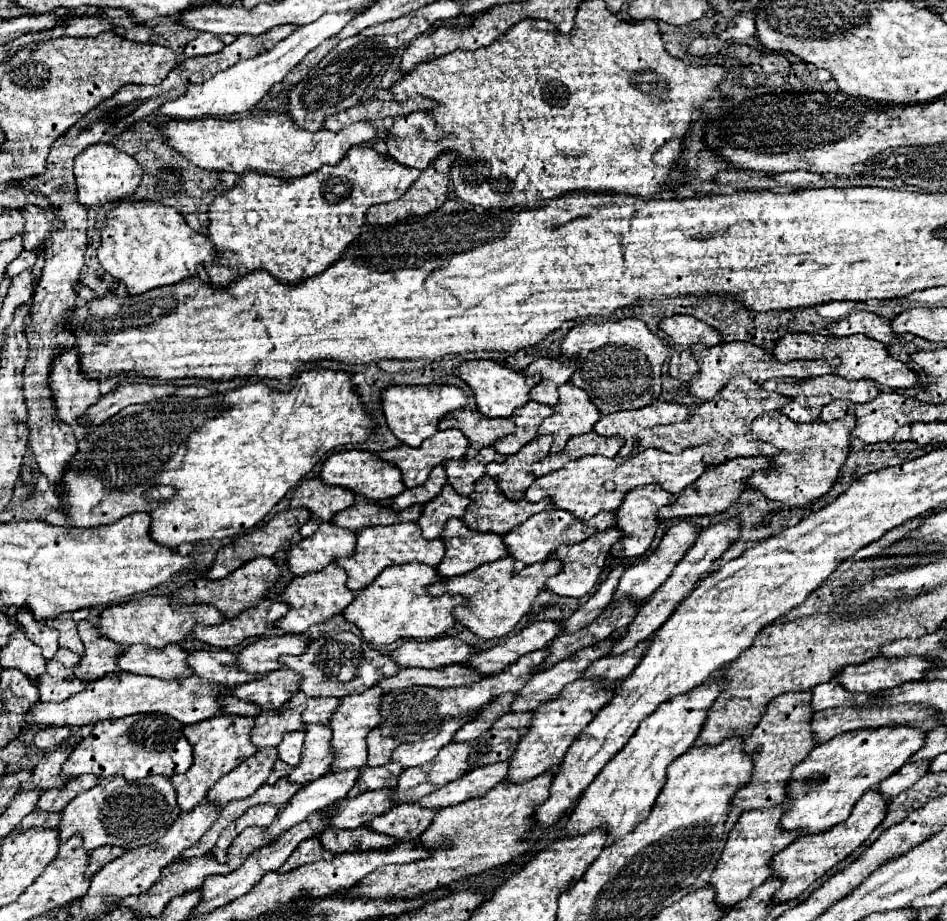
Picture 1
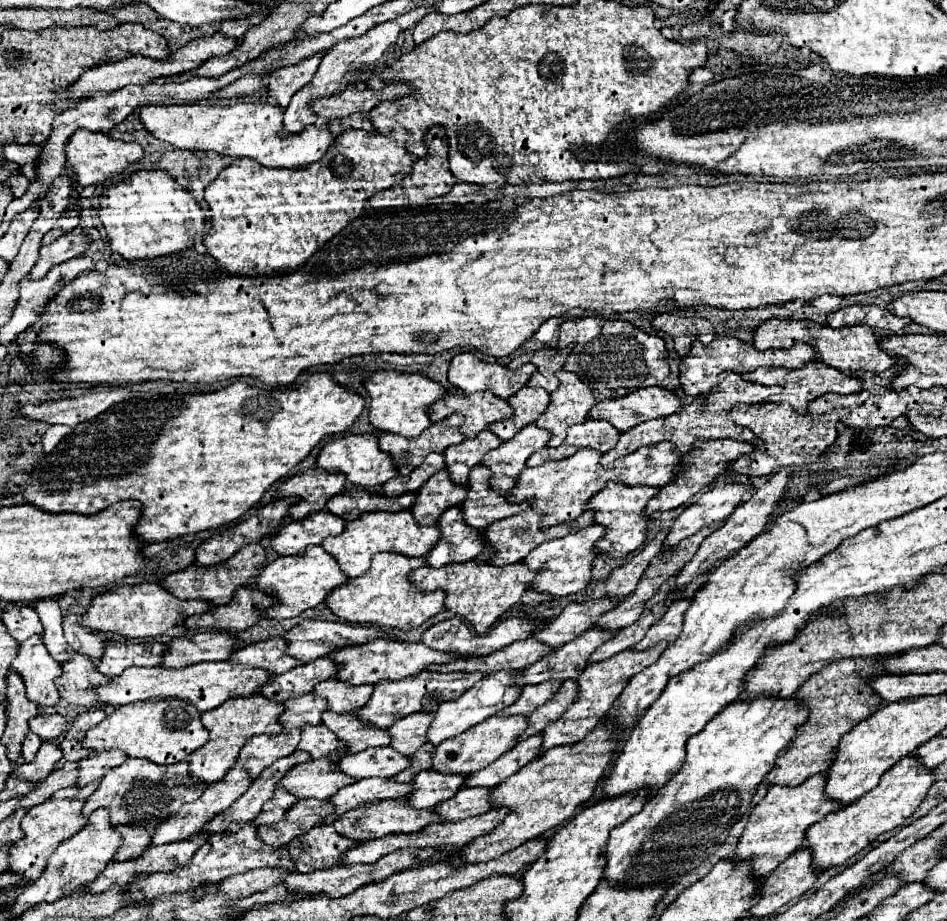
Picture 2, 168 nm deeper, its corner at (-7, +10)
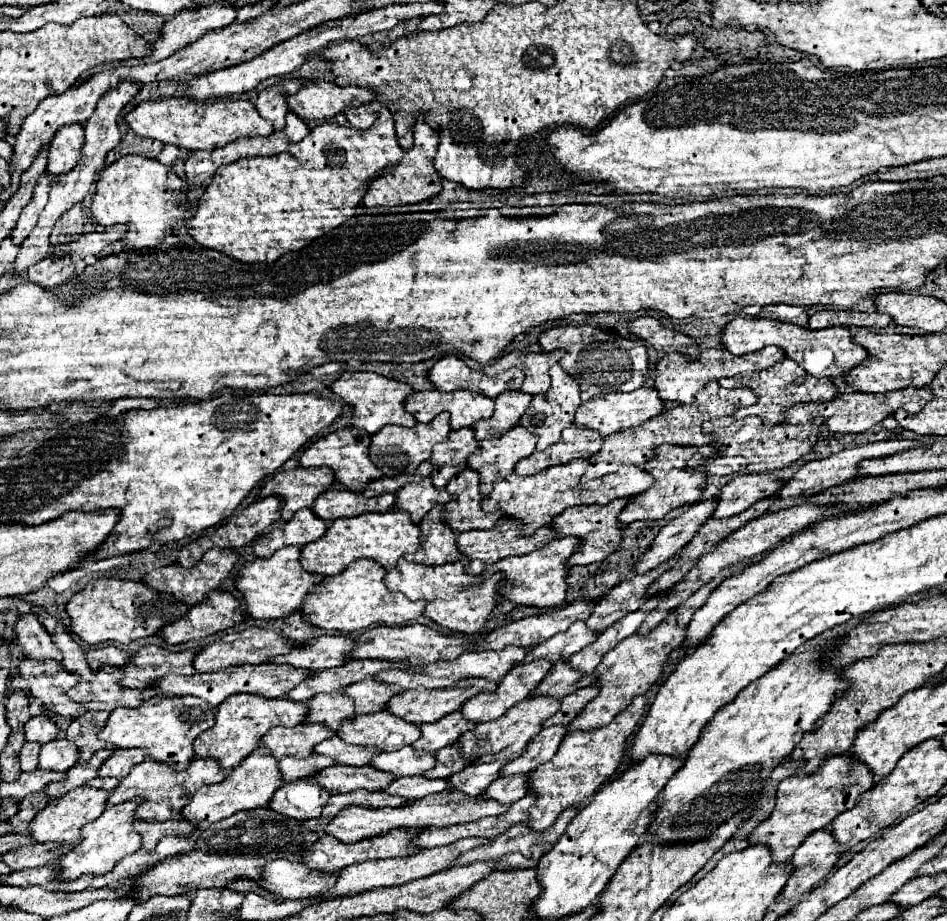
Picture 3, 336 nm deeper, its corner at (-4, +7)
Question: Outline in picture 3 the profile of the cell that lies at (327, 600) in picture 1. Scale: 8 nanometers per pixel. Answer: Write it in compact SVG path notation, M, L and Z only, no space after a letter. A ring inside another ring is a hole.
M300 546L280 548L280 552L272 554L270 558L256 558L242 566L238 576L234 578L234 586L242 592L248 614L258 620L272 620L284 618L296 610L300 610L304 598L310 594L312 586L316 586L324 576L310 574L300 566Z

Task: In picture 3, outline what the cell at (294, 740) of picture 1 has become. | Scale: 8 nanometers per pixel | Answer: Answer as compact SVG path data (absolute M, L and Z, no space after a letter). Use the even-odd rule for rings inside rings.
M332 736L324 742L320 742L314 748L316 754L332 756L338 764L348 764L348 766L368 766L372 762L372 756L380 754L378 748L372 746L352 746L340 740L338 736Z

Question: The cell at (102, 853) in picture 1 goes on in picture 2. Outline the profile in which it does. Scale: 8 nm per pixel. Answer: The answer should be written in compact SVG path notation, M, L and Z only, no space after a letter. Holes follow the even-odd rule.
M115 827L115 831L123 837L123 843L113 859L135 859L139 857L151 841L151 833L137 827Z

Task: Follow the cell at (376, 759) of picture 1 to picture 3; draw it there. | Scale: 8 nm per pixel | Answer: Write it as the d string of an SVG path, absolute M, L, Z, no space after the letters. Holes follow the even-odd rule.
M452 712L434 724L422 724L422 736L412 744L414 748L422 748L426 752L438 752L444 746L454 744L460 734L472 730L476 722L470 722L462 716L462 712Z

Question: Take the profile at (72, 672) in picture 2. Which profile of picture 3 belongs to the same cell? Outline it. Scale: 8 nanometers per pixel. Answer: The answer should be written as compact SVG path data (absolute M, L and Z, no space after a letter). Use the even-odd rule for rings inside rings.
M102 668L94 672L94 680L80 682L68 696L80 702L86 710L112 712L118 706L138 706L144 702L144 692L130 690L120 684L120 668Z

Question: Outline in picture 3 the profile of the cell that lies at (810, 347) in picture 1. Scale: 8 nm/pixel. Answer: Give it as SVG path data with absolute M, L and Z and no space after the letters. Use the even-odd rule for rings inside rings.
M742 316L734 318L732 322L726 324L726 328L722 332L722 344L728 352L732 352L736 356L750 354L750 352L762 350L764 346L774 344L774 346L782 348L786 358L796 360L802 370L806 370L808 374L812 374L816 378L844 376L844 372L848 372L852 366L856 366L868 358L868 352L850 340L850 330L844 326L808 330L808 328L800 328L796 324L772 320L772 318L742 318Z

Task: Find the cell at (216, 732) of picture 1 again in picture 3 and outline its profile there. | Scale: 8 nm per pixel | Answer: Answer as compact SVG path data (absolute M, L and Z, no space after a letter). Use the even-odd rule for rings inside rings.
M236 694L220 704L216 714L216 724L196 738L194 752L198 758L220 760L220 766L226 772L230 772L236 764L244 760L244 756L248 756L254 748L260 746L262 736L272 726L296 726L296 724L302 724L306 716L308 716L306 702L294 702L288 698L268 700L254 694Z

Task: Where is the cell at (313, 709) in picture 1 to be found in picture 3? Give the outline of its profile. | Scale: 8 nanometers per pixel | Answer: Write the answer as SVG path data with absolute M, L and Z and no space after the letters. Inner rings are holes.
M368 678L344 688L342 692L354 700L356 714L372 714L386 710L390 698L404 692L404 688L396 688L396 684L384 684L376 678Z

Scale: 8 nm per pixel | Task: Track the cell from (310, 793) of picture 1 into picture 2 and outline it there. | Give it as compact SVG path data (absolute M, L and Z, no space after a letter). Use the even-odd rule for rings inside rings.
M371 747L355 755L339 759L341 773L353 779L365 777L391 777L409 765L409 757L393 751L391 747Z

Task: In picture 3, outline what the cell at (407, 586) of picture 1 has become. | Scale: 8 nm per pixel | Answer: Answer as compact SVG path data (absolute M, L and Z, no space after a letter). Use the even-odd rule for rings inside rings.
M368 558L354 560L338 576L332 576L332 578L324 576L324 580L316 584L316 588L312 588L312 596L304 600L304 608L302 608L304 622L314 628L338 630L342 634L350 634L350 632L370 628L374 624L398 626L398 624L408 624L420 618L424 610L422 600L412 602L400 592L390 592L384 586L384 576L386 576L386 570Z

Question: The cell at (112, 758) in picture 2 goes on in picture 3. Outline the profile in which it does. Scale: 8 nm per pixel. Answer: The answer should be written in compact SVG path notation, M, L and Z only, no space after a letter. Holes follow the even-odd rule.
M132 748L132 750L116 750L104 764L102 764L102 768L98 770L98 776L100 778L106 778L106 776L114 776L114 778L124 778L124 776L128 776L128 772L136 766L136 764L140 764L140 762L144 762L144 760L148 760L150 756L148 756L148 752L144 752L144 750L136 750L136 748Z

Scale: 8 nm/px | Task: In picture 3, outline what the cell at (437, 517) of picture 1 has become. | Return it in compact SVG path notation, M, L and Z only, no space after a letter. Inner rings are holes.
M424 478L420 482L412 482L400 488L400 492L396 492L394 508L402 508L410 514L412 522L418 524L424 518L424 514L430 512L436 504L446 504L450 500L452 496L446 490L436 490L432 486L432 480Z

